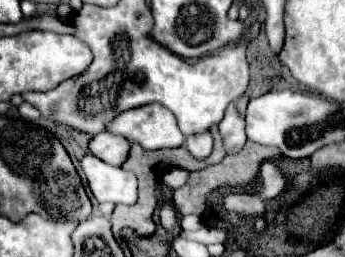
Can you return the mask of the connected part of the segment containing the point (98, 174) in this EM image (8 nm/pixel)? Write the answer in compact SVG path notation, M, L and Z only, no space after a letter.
M92 154L82 160L82 170L88 178L88 186L98 202L134 204L136 202L136 176L122 168L110 166Z

